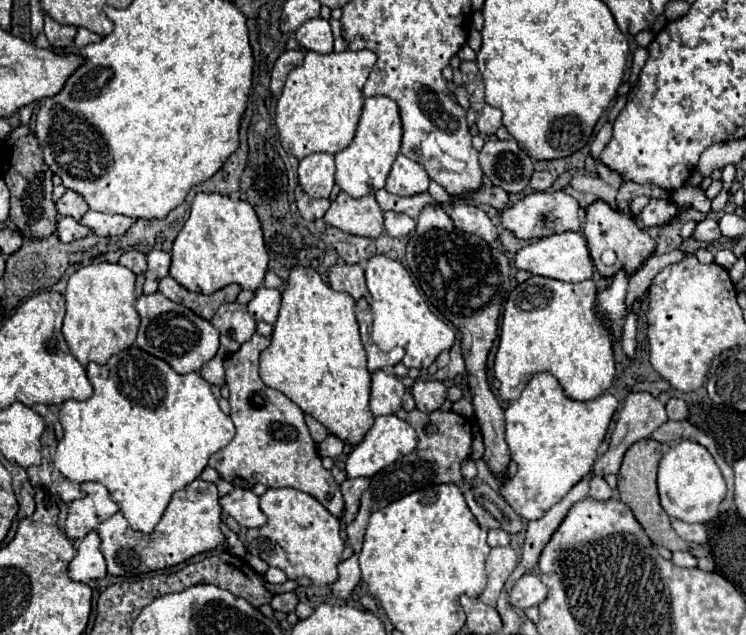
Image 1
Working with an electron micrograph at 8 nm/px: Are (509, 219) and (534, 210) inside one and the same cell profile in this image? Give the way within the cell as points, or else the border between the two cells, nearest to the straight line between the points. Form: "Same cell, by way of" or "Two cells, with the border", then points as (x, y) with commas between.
Same cell, by way of (523, 218)

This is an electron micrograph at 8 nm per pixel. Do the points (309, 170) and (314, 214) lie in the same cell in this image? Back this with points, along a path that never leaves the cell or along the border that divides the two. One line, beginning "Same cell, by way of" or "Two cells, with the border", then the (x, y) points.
Two cells, with the border (296, 184), (301, 185), (301, 187), (304, 189), (304, 192), (306, 192), (306, 194), (308, 194), (310, 198), (329, 198)

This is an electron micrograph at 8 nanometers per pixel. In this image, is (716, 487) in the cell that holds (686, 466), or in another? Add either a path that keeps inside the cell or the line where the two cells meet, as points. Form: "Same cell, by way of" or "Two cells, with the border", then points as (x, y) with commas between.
Same cell, by way of (699, 475)

